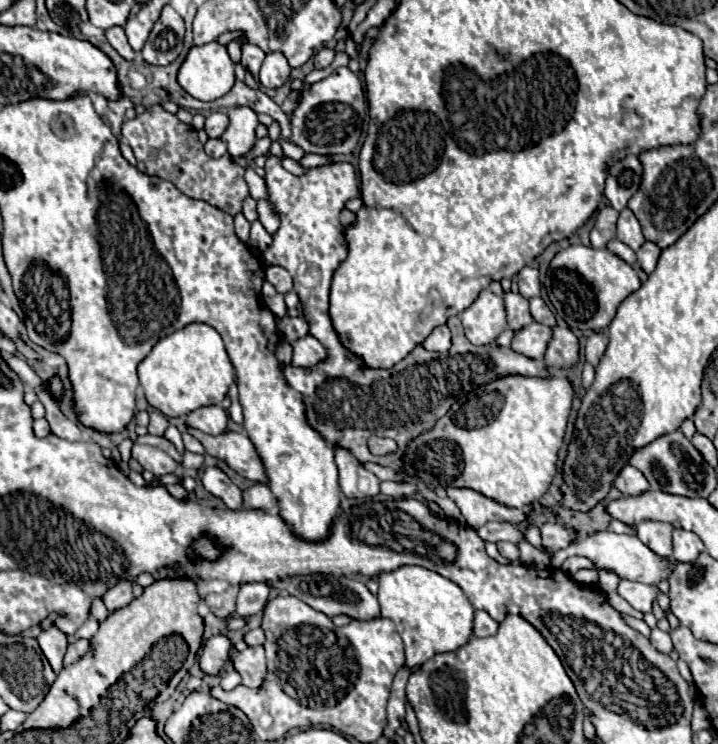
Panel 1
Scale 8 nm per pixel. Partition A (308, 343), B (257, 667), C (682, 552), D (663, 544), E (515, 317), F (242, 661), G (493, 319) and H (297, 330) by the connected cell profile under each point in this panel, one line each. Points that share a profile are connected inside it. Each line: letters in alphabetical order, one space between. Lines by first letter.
A
B F
C
D
E
G
H

